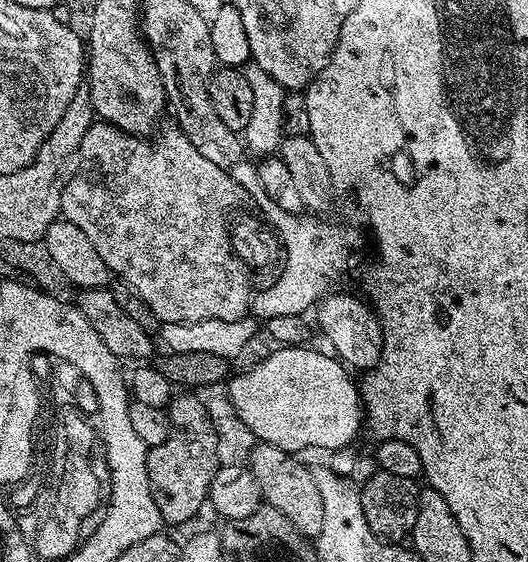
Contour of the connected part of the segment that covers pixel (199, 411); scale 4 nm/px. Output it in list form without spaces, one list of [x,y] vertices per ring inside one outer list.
[[[195,394],[176,395],[167,408],[171,433],[161,446],[147,454],[149,486],[153,490],[153,502],[161,510],[164,525],[187,524],[209,500],[209,489],[215,471],[220,468],[217,456],[217,434],[213,422]]]

